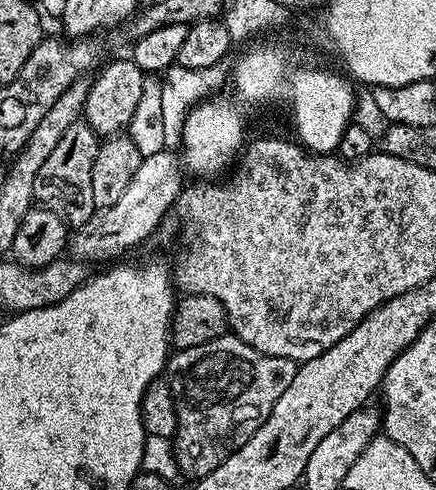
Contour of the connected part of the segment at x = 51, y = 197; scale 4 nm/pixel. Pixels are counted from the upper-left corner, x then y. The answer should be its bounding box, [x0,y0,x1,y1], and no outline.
[34,119,100,229]

